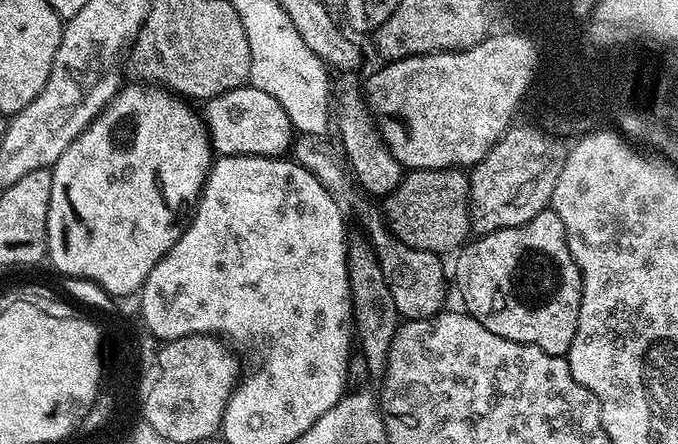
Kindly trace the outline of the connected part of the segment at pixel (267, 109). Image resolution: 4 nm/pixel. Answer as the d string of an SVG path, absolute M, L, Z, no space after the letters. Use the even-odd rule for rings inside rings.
M245 86L242 88L235 88L234 90L226 90L226 94L218 94L214 98L210 98L202 108L202 119L204 127L208 129L208 138L212 143L213 153L220 156L278 156L283 157L285 153L291 149L294 143L294 129L290 118L286 118L286 110L280 108L280 103L273 98L270 94L266 94L266 90L258 90L251 86Z

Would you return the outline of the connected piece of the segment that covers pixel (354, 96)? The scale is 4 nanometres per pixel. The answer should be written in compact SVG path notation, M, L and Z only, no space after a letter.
M359 87L344 88L341 92L339 89L338 115L334 120L334 128L335 131L336 128L340 131L340 144L344 147L345 154L348 155L346 164L354 177L355 183L357 180L370 195L377 196L377 198L389 196L400 185L406 172L396 161L392 151L380 139L380 129L376 127L376 121L371 111L366 107Z

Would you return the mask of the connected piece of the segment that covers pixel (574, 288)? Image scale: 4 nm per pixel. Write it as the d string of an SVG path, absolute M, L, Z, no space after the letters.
M545 210L522 226L486 232L477 235L475 239L465 243L455 257L456 288L464 299L463 311L482 322L482 326L486 326L490 334L538 346L538 350L546 350L546 354L567 357L574 342L574 334L578 330L582 278L570 254L562 218L558 218L556 212Z

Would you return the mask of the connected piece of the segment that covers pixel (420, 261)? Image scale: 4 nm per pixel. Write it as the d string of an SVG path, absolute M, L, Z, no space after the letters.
M379 207L364 208L360 212L360 220L369 232L367 243L376 256L377 264L382 270L382 277L390 288L399 315L405 321L421 320L427 316L435 316L445 307L444 304L444 264L435 252L423 252L402 243L397 236L388 231L384 223L384 213Z

